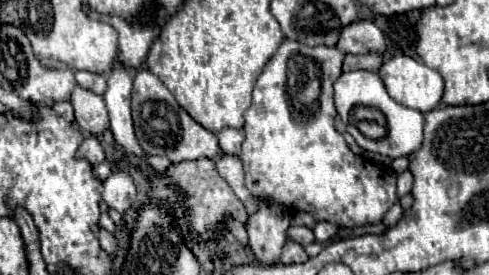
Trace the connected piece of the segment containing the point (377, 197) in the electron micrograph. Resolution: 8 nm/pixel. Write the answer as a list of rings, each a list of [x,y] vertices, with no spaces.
[[[284,39],[278,51],[264,65],[264,71],[254,87],[252,105],[244,113],[246,139],[242,143],[240,157],[244,163],[246,187],[254,197],[272,199],[288,209],[308,211],[318,221],[330,221],[340,227],[358,227],[382,221],[388,207],[398,201],[396,175],[392,171],[388,175],[378,165],[354,155],[334,127],[336,109],[332,103],[332,83],[342,73],[342,59],[344,53],[340,53],[336,47],[310,47],[300,41]]]

